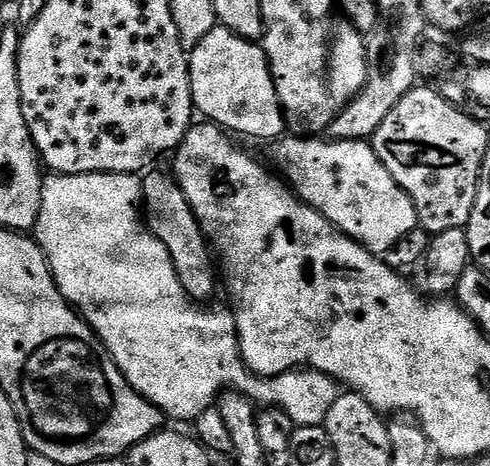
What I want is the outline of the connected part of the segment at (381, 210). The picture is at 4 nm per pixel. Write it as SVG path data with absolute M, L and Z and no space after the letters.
M284 136L273 141L271 146L271 165L279 171L296 197L311 210L317 210L341 234L353 238L373 254L384 255L402 240L402 236L406 236L406 232L417 229L416 209L410 196L396 183L394 176L386 172L382 160L378 160L368 142Z

